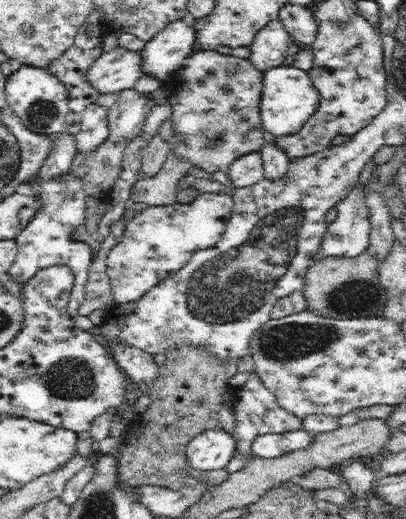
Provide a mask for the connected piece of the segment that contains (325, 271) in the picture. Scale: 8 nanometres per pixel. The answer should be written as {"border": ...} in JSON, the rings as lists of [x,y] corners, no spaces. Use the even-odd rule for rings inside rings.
{"border":[[[366,249],[355,257],[328,257],[311,264],[302,290],[309,309],[334,318],[385,315],[389,292],[380,282],[381,261],[378,254]]]}

